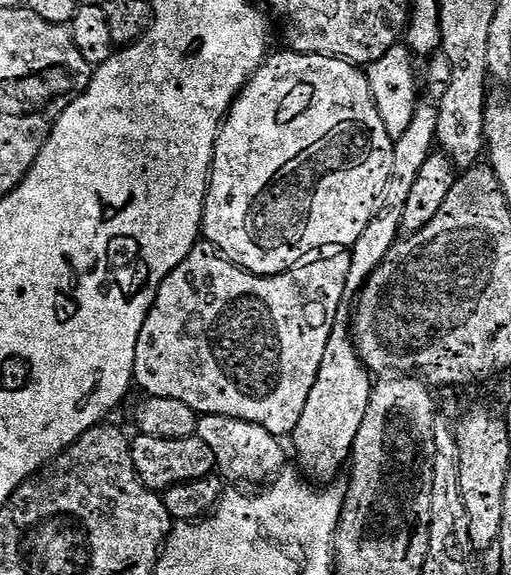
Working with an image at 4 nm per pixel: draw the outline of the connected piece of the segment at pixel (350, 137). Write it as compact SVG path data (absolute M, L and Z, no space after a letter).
M282 49L279 55L271 54L266 62L260 65L260 69L256 69L256 73L234 99L230 112L218 130L214 160L210 166L210 184L206 190L206 204L202 210L201 234L205 242L229 263L234 263L243 271L251 271L253 275L282 275L290 268L309 260L315 253L322 253L327 249L349 249L354 246L360 233L368 229L372 217L378 212L382 194L388 185L388 177L392 173L393 152L394 140L391 139L388 129L384 129L384 121L374 104L370 81L363 68L355 67L353 63L343 59L301 55L289 49Z

